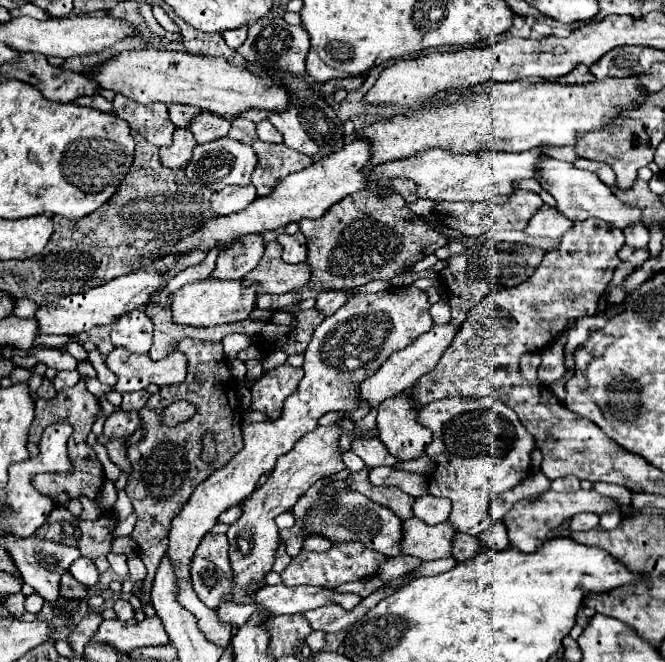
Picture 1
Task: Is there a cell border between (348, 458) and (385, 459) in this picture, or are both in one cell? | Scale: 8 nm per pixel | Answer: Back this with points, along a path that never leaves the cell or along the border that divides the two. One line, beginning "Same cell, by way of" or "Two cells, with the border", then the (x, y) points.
Two cells, with the border (350, 450), (359, 456), (366, 465)

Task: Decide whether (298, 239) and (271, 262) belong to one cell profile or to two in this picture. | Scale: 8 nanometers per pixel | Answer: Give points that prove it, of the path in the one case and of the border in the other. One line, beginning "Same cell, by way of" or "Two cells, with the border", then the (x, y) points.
Two cells, with the border (277, 240), (278, 243), (281, 243), (282, 246), (282, 259), (287, 264), (299, 265), (302, 263), (307, 263)

